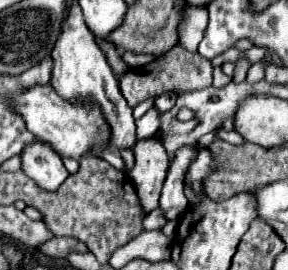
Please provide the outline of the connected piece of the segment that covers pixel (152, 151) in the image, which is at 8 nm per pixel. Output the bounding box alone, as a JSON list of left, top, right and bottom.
[129,138,169,214]

